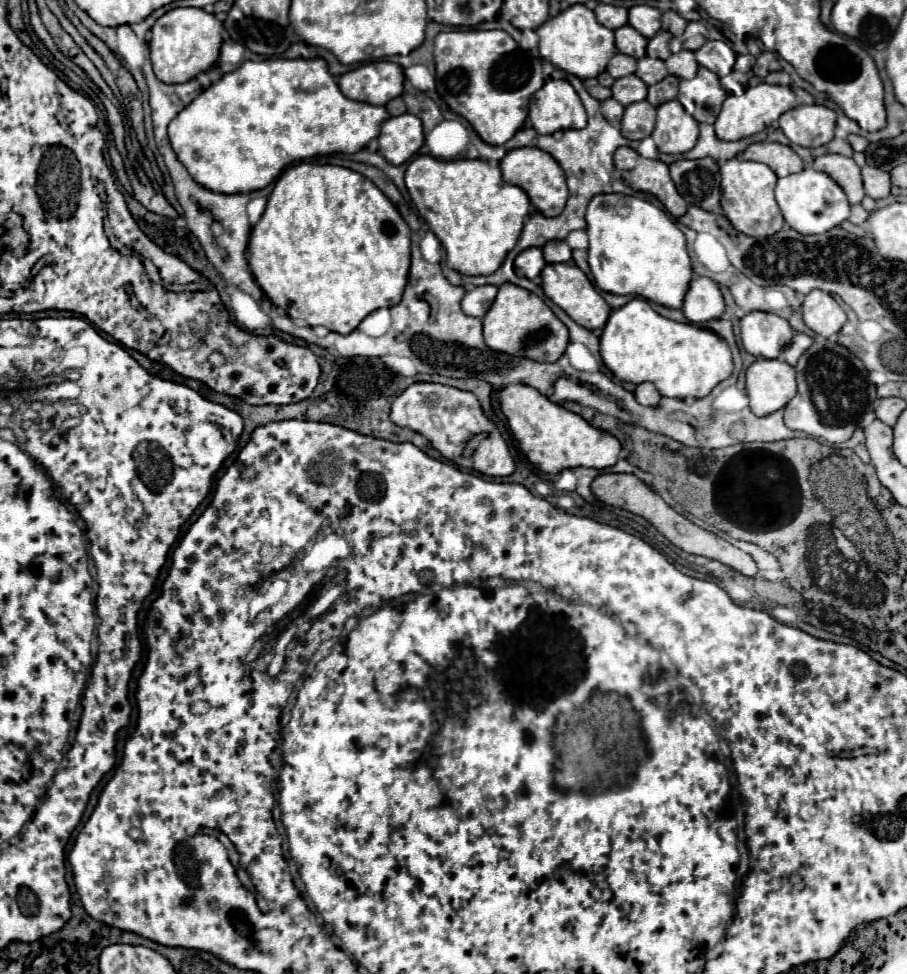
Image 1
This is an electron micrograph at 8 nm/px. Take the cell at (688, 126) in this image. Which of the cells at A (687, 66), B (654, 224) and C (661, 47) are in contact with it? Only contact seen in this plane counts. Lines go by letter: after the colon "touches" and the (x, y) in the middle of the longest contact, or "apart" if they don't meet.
A: apart
B: apart
C: apart

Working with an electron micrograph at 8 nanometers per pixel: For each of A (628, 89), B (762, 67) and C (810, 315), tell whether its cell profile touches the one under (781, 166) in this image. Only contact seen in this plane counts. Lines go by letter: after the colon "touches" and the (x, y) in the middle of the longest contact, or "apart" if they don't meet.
A: apart
B: apart
C: apart

